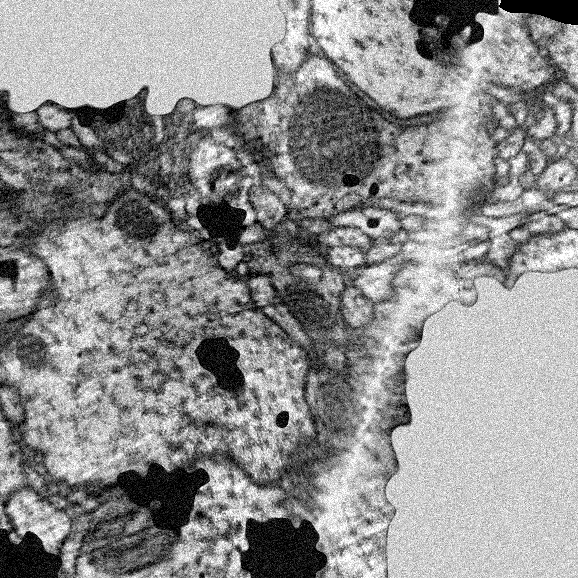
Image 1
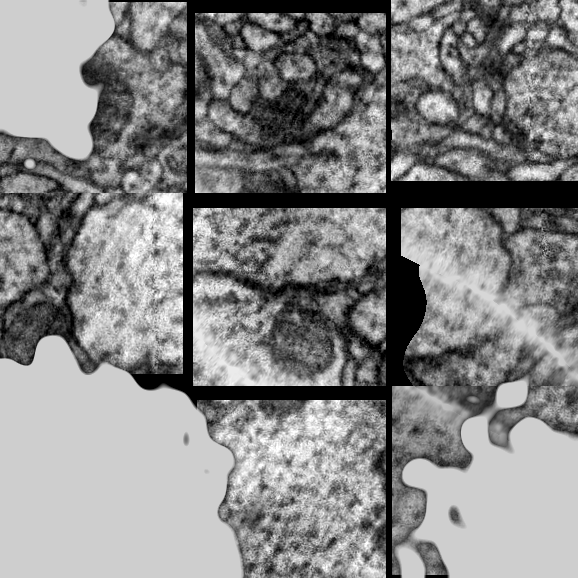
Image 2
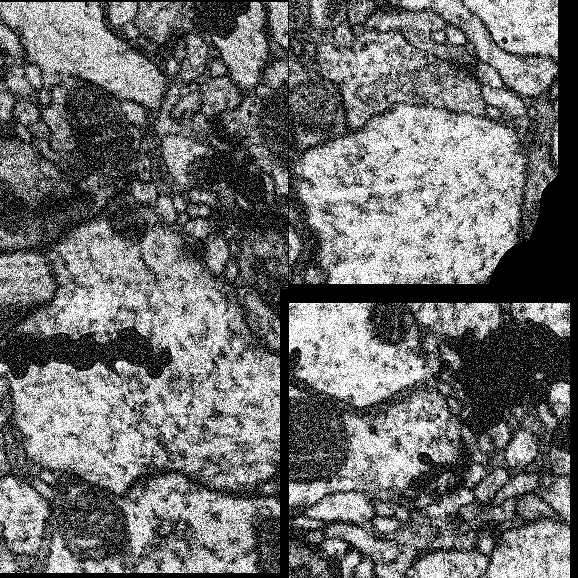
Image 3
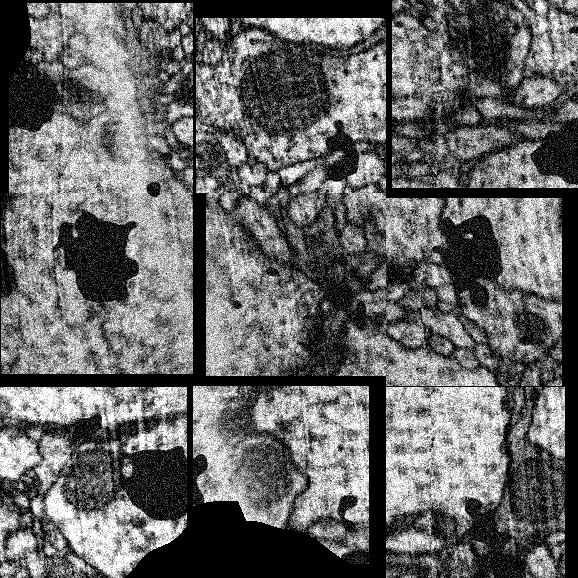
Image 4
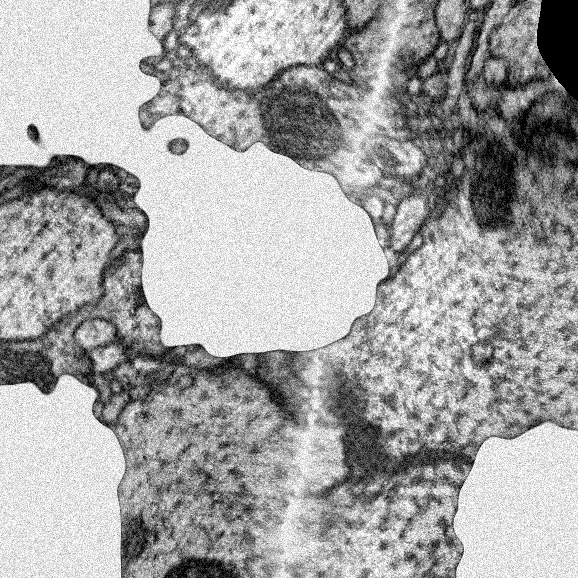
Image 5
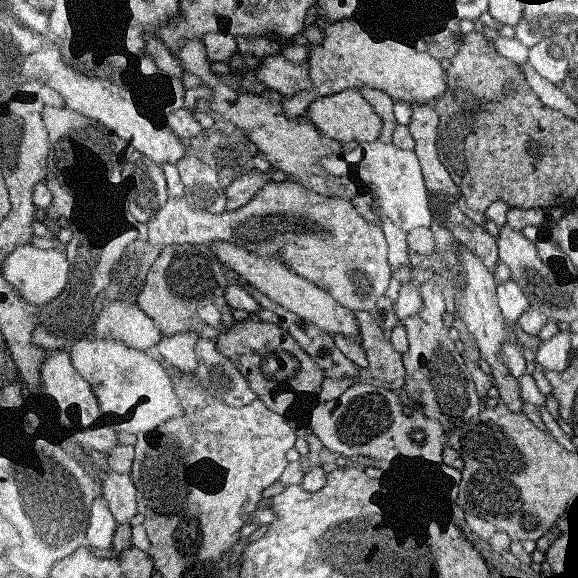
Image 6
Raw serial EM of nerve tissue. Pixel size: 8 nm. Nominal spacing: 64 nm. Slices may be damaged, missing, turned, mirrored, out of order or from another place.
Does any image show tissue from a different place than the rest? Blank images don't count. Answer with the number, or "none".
6

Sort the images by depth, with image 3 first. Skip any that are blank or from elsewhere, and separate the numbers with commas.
3, 1, 2, 4, 5

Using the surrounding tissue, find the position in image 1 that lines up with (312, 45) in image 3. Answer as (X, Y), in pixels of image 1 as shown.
(336, 346)

